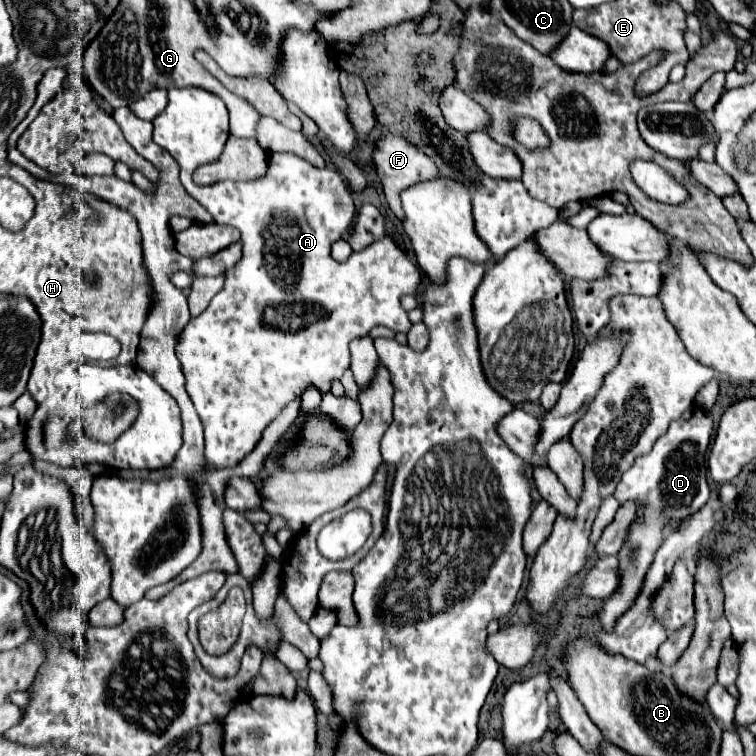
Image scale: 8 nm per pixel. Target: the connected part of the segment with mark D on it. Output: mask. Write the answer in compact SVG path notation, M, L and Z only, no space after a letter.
M693 405L683 417L671 421L667 433L655 441L651 453L637 457L635 463L623 473L615 489L615 499L619 505L625 501L635 501L637 519L631 523L629 535L617 553L619 587L607 599L603 599L603 605L597 609L603 631L613 631L617 619L635 605L645 583L647 569L651 567L655 553L665 539L665 529L677 521L687 519L709 501L709 485L705 479L705 451L711 441L711 429L713 419L709 411Z

